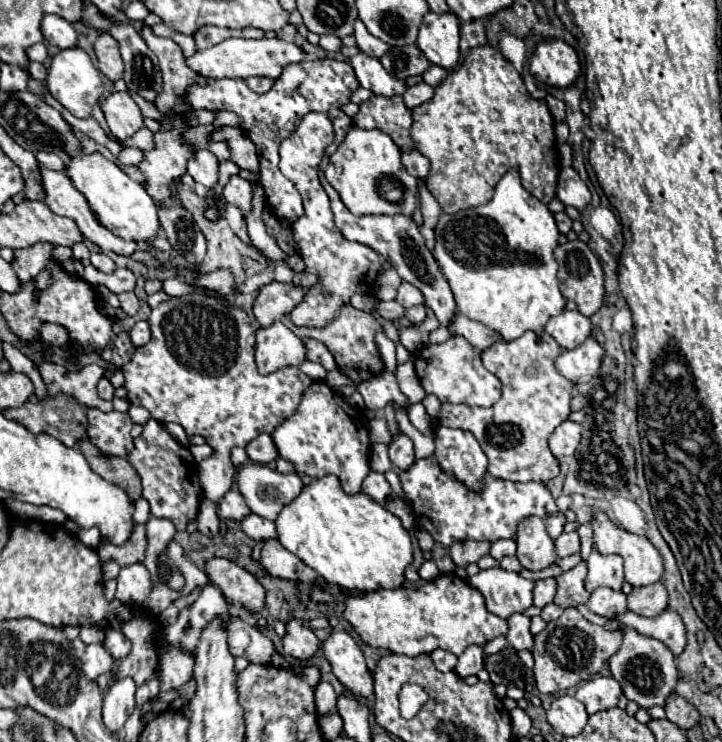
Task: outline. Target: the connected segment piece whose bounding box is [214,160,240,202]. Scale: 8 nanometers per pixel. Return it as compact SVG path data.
M226 160L226 162L222 162L222 164L220 164L220 178L218 178L218 184L216 184L216 188L214 188L216 200L220 200L220 202L222 202L222 196L220 196L222 188L226 186L228 178L230 178L230 176L234 176L234 174L238 174L238 172L240 172L240 168L238 168L238 164L234 164L232 160Z

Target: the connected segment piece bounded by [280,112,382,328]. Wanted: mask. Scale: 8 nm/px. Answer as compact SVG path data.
M308 112L300 126L294 130L290 138L282 142L280 148L280 170L286 178L294 180L298 192L302 194L304 200L304 216L300 216L292 224L292 232L296 238L296 244L300 248L300 254L306 262L308 272L320 274L322 282L312 286L310 294L304 296L304 300L294 308L292 312L292 322L296 326L306 326L306 328L322 328L327 326L340 312L342 304L350 302L352 294L372 294L374 290L374 280L378 272L382 270L380 266L380 256L358 242L348 242L336 228L332 220L332 210L330 210L330 200L328 194L324 192L320 180L318 180L318 166L324 156L326 146L334 140L334 130L326 114L320 112Z

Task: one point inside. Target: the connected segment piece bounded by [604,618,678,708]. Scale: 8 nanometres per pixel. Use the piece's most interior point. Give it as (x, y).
(644, 667)

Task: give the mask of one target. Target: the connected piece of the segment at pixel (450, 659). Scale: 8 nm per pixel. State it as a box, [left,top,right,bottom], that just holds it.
[430,650,458,672]

